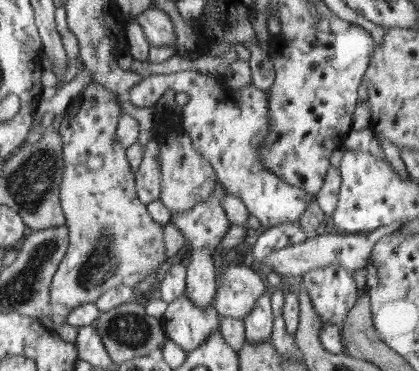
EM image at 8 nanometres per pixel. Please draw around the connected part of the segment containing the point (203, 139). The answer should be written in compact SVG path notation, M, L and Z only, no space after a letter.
M184 69L168 75L147 76L126 95L134 105L149 107L154 106L168 89L188 94L188 102L183 106L183 129L191 137L194 148L213 164L218 180L228 194L242 199L248 212L265 228L300 220L309 203L316 200L316 195L286 184L282 178L264 168L258 158L261 139L267 136L270 124L266 91L258 90L253 84L232 90L220 79Z

